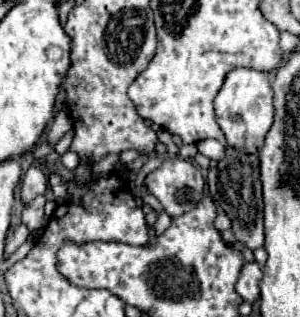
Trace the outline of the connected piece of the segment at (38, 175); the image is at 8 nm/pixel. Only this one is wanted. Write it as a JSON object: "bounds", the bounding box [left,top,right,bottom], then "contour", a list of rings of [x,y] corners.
{"bounds":[22,165,48,203],"contour":[[[32,165],[22,179],[22,201],[30,203],[36,195],[44,193],[46,189],[48,189],[48,175],[40,167]]]}

